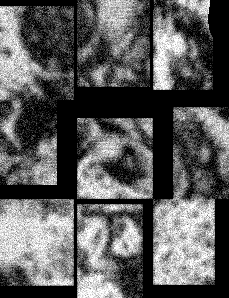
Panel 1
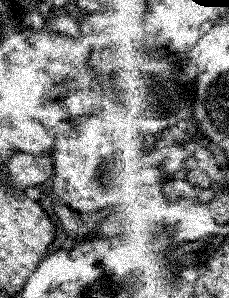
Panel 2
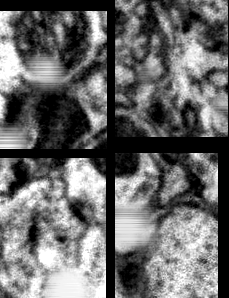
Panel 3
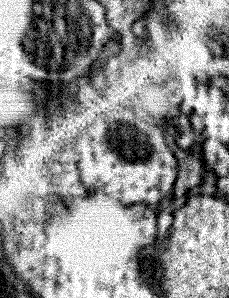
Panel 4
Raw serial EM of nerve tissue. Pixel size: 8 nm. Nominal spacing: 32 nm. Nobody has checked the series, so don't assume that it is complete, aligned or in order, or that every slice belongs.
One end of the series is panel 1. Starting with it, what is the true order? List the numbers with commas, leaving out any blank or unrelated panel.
1, 2, 4, 3

